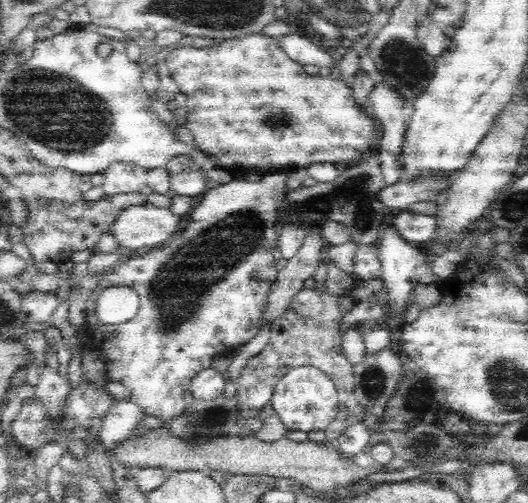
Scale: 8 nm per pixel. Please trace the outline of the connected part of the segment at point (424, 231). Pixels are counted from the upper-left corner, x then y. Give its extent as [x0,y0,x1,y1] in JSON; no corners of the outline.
[393,210,436,245]

